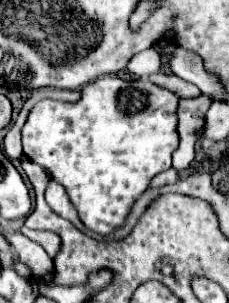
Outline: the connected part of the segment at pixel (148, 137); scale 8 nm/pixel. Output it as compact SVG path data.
M106 75L84 85L82 99L78 103L62 103L52 99L42 99L36 103L26 125L22 127L24 153L66 189L80 221L90 231L110 235L126 223L134 201L146 191L152 177L170 169L170 153L178 149L176 109L178 97L148 79L124 81L120 77Z

